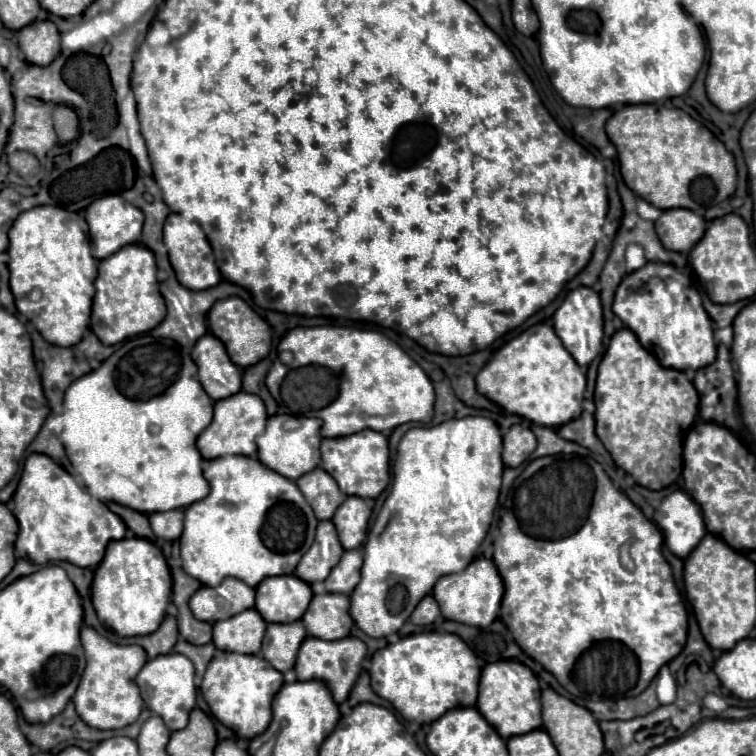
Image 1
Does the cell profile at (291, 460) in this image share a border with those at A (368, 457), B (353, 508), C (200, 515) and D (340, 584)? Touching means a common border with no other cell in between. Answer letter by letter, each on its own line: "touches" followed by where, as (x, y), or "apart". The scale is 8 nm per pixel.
A: touches (320, 452)
B: apart
C: touches (274, 471)
D: apart

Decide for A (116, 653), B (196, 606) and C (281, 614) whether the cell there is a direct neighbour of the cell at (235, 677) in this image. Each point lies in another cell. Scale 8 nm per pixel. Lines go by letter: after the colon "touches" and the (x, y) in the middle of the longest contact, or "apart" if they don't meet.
A: apart
B: apart
C: apart

